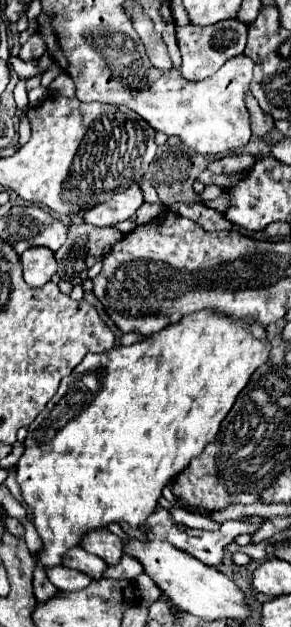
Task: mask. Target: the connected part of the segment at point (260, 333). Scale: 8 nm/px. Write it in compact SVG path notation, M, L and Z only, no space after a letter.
M202 310L198 314L190 314L174 326L166 326L166 330L162 330L162 334L146 336L132 346L118 346L118 348L114 348L110 352L102 352L102 354L86 354L84 360L60 382L58 392L52 396L52 400L46 404L46 408L28 426L28 436L24 440L26 450L16 464L16 468L18 468L16 470L16 482L20 486L22 500L32 510L32 522L36 526L36 532L38 532L40 540L42 540L42 550L36 552L38 564L44 570L50 570L54 566L62 566L64 554L70 548L80 546L82 538L86 534L90 534L92 530L108 528L108 524L112 524L112 522L126 522L134 530L142 528L146 518L154 514L154 510L158 506L158 500L162 498L162 490L168 486L168 482L174 476L178 476L182 470L186 470L190 460L200 456L204 452L204 448L210 442L214 442L214 438L220 430L220 424L226 418L226 414L230 412L236 396L248 384L252 372L268 360L268 354L270 354L270 342L266 340L266 332L264 332L262 326L256 326L250 320L234 322L228 316L224 316L220 312L214 312L214 310Z

